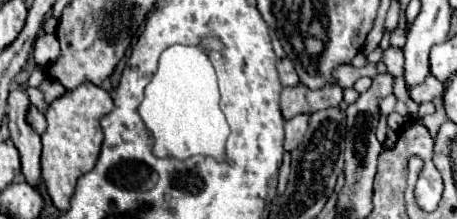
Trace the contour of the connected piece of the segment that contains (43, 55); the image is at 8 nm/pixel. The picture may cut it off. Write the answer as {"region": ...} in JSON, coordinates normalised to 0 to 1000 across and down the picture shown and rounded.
{"region":[[[90,160],[72,196],[72,260],[77,260],[77,288],[90,306],[107,306],[129,260],[129,242],[133,242],[133,215],[120,160]]]}

